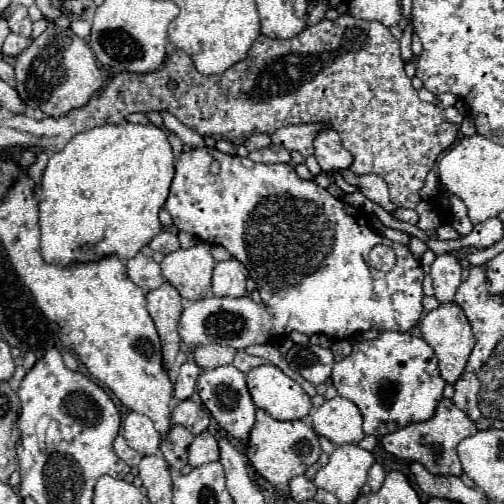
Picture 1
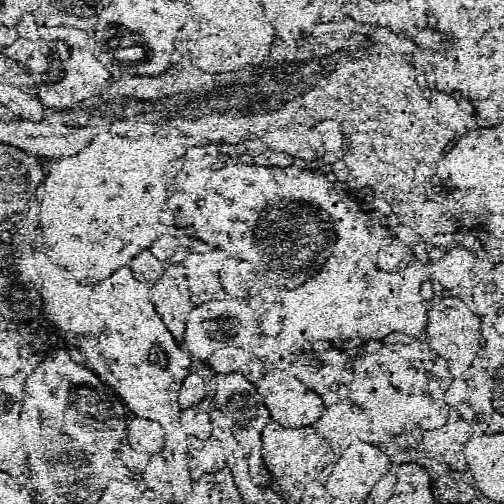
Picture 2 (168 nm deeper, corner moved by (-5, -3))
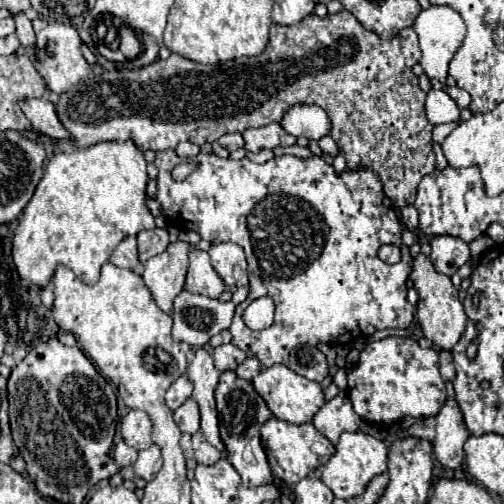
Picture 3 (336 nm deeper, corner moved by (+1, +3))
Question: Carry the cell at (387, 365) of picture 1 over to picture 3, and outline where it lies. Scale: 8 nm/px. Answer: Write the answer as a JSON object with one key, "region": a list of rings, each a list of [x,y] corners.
{"region":[[[387,337],[369,343],[361,351],[357,367],[349,373],[349,399],[353,411],[369,421],[391,425],[403,417],[435,417],[447,395],[445,383],[439,375],[439,353],[435,349],[421,349],[409,337]]]}

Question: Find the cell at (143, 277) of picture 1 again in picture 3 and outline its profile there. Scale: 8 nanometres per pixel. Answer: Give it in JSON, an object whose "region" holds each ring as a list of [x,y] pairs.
{"region":[[[125,237],[121,245],[117,245],[115,253],[109,259],[113,265],[123,267],[123,269],[135,269],[139,265],[139,251],[137,251],[137,239],[135,237]]]}

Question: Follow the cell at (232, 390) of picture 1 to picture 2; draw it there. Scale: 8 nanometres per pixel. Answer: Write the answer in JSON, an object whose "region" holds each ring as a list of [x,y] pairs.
{"region":[[[227,373],[217,379],[215,391],[213,391],[213,401],[215,401],[215,409],[225,415],[225,419],[231,427],[231,433],[243,451],[243,459],[245,459],[245,467],[247,467],[247,475],[249,475],[251,483],[260,487],[268,485],[273,476],[261,461],[261,429],[271,419],[271,415],[265,409],[255,385],[249,383],[241,373]]]}

